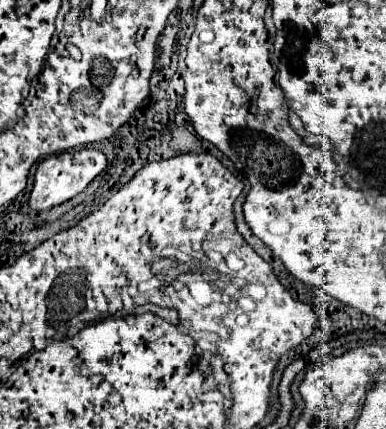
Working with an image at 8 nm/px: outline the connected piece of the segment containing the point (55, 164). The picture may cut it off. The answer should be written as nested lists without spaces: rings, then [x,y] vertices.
[[[91,148],[69,150],[69,152],[61,152],[61,154],[47,156],[37,166],[35,184],[33,184],[33,190],[31,190],[29,206],[33,210],[51,210],[53,206],[59,206],[59,204],[71,200],[73,196],[77,196],[79,192],[83,192],[87,188],[87,184],[97,174],[101,174],[105,170],[105,166],[107,166],[105,154],[99,152],[99,150],[91,150]]]

